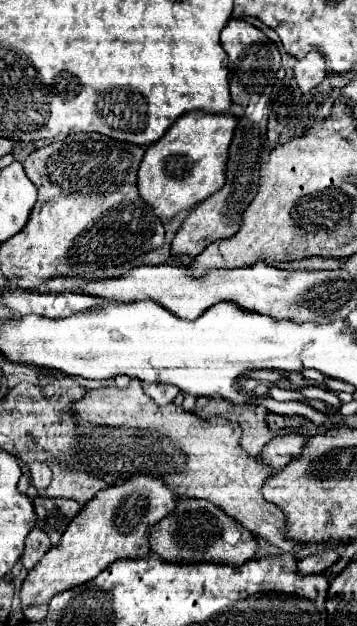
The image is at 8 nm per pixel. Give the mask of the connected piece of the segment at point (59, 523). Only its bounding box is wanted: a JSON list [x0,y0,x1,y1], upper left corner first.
[32,497,82,545]

